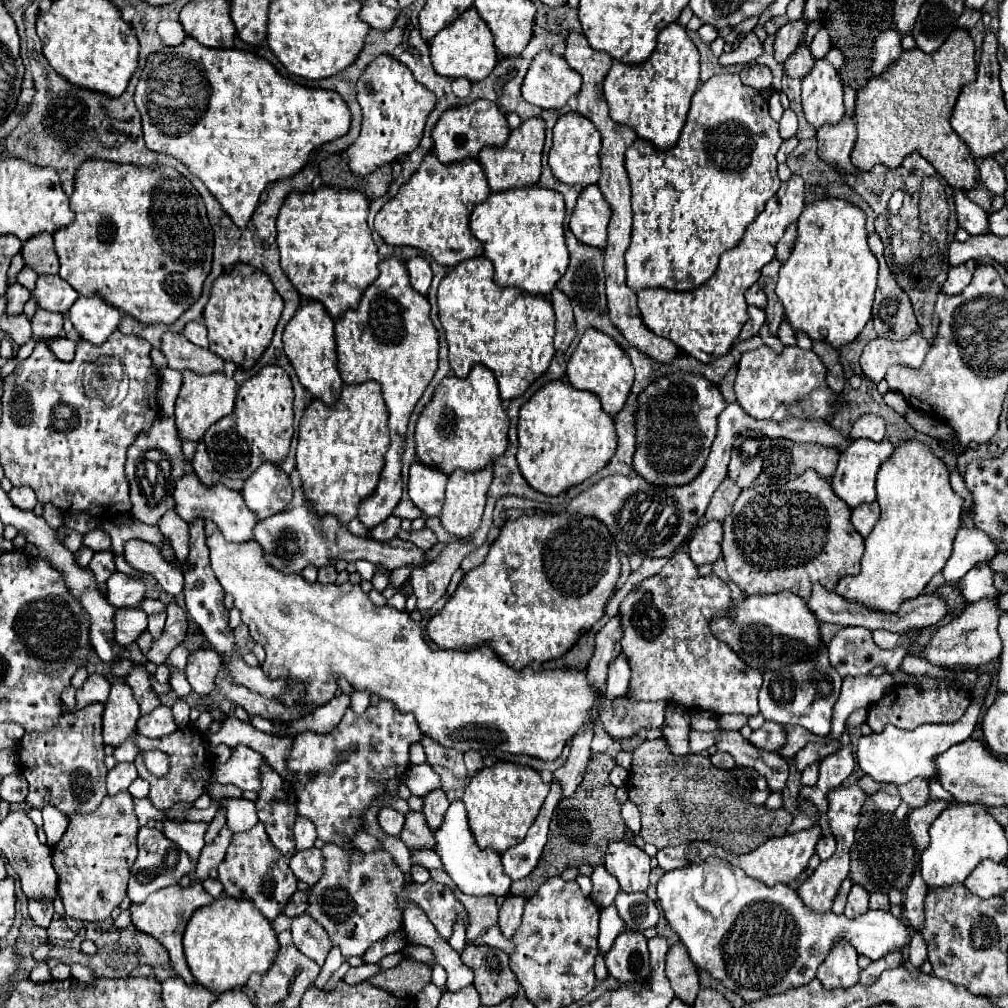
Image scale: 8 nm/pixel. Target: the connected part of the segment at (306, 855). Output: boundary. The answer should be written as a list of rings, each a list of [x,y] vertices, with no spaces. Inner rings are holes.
[[[309,848],[307,852],[297,852],[291,858],[291,870],[297,880],[315,886],[323,876],[323,856],[319,848]]]

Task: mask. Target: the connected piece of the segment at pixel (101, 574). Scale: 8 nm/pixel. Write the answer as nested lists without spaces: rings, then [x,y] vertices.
[[[103,550],[103,552],[95,552],[93,560],[89,562],[89,568],[95,574],[95,580],[107,580],[117,568],[115,568],[115,554],[111,550]]]

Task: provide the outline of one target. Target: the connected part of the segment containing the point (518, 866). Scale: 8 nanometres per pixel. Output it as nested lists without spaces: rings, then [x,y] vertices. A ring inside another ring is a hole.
[[[551,780],[551,792],[545,798],[545,804],[543,804],[537,820],[529,828],[525,840],[501,854],[503,870],[513,882],[529,876],[529,872],[537,866],[541,852],[543,852],[543,846],[547,842],[547,828],[549,828],[551,814],[553,814],[555,806],[559,804],[561,798],[563,798],[561,784],[557,780]]]

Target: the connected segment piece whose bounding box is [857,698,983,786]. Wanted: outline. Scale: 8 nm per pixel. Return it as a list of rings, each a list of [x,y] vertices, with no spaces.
[[[973,698],[969,704],[965,716],[955,724],[923,724],[915,730],[901,730],[895,726],[887,726],[881,734],[869,734],[859,738],[857,746],[857,764],[863,770],[863,774],[871,776],[875,782],[893,782],[897,786],[907,784],[909,780],[921,776],[931,778],[935,774],[935,756],[943,754],[953,744],[959,744],[967,740],[977,724],[979,712],[983,706],[983,698]]]

